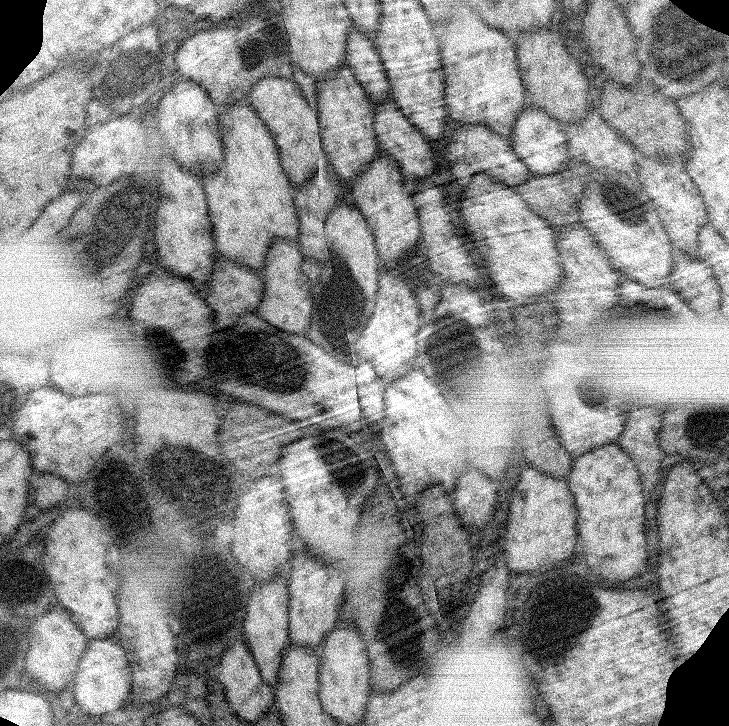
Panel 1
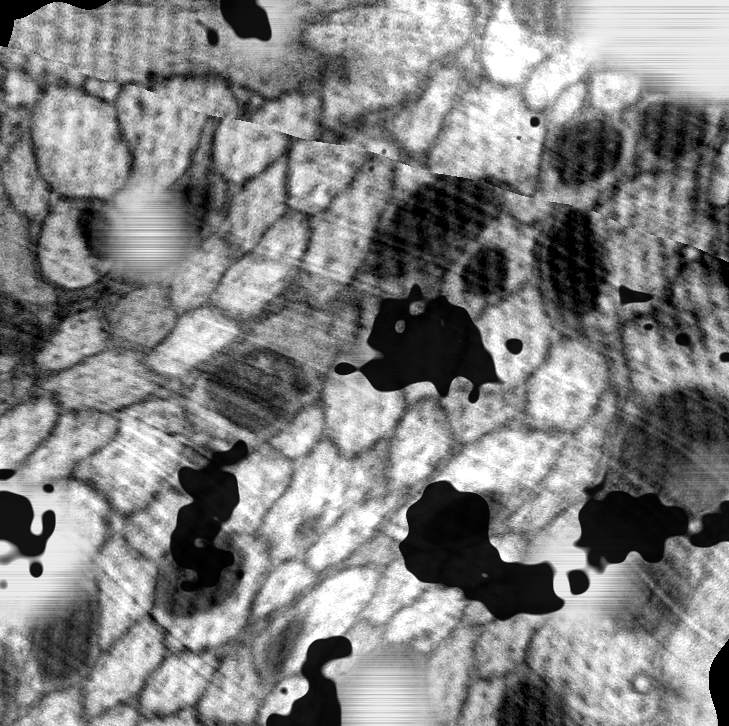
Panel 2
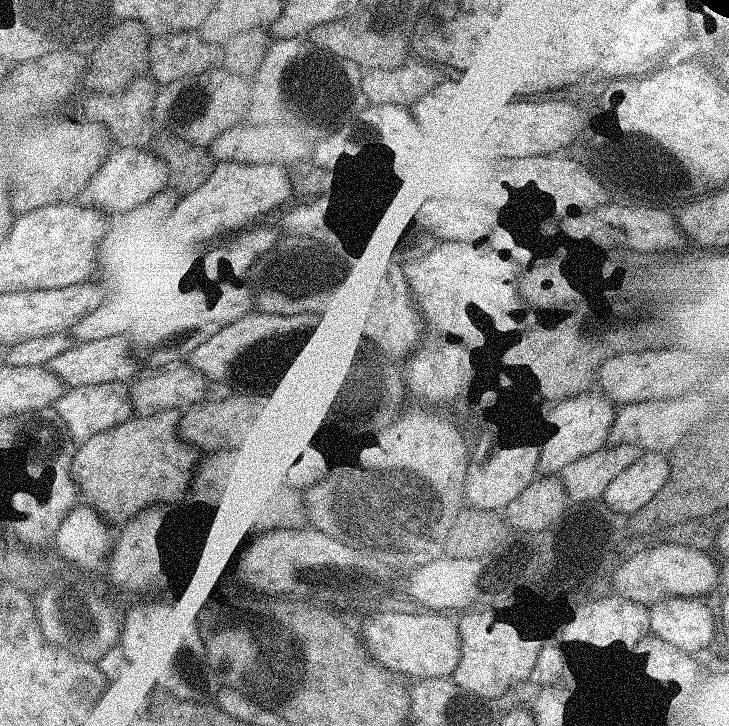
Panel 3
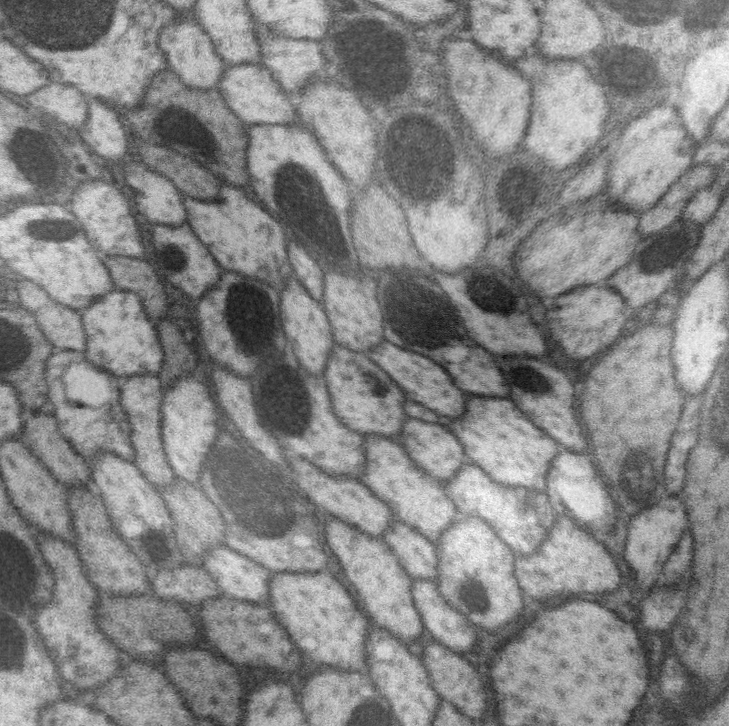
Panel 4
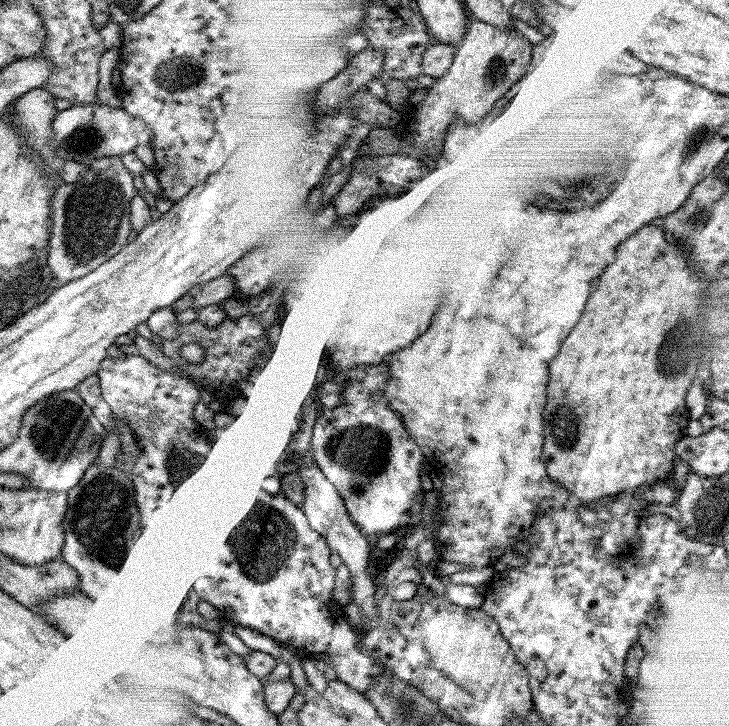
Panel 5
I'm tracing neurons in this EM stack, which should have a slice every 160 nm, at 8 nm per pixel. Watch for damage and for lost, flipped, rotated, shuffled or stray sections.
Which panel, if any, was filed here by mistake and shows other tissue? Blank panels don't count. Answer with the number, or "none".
5

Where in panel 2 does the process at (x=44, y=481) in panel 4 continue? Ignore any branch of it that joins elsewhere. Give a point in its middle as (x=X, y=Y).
(x=503, y=641)

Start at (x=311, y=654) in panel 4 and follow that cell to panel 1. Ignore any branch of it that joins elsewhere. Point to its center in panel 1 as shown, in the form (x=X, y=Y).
(x=483, y=88)

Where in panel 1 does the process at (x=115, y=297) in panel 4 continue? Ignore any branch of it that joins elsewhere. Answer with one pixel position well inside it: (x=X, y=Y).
(x=589, y=414)

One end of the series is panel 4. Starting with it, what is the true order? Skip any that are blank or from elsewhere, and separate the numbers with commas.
4, 1, 3, 2

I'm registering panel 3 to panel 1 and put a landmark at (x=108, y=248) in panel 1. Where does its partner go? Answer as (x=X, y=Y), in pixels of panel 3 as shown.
(x=247, y=618)

